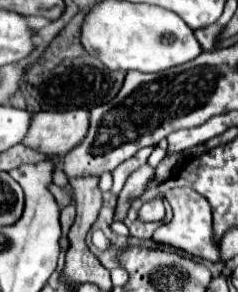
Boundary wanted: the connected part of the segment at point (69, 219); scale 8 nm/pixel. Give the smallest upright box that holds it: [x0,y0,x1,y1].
[61,204,75,248]

